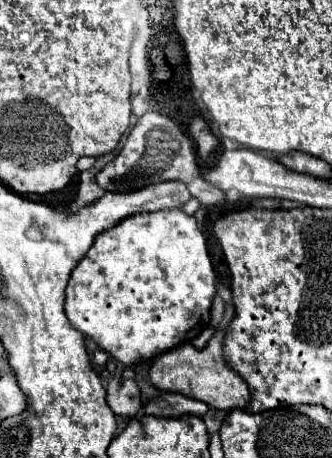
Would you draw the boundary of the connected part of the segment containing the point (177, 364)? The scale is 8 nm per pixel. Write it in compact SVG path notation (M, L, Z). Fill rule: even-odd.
M216 331L204 349L196 349L192 343L184 343L168 353L158 355L150 367L152 383L162 391L182 393L214 409L244 409L250 403L250 391L246 381L226 363L222 355L222 339L224 331Z

